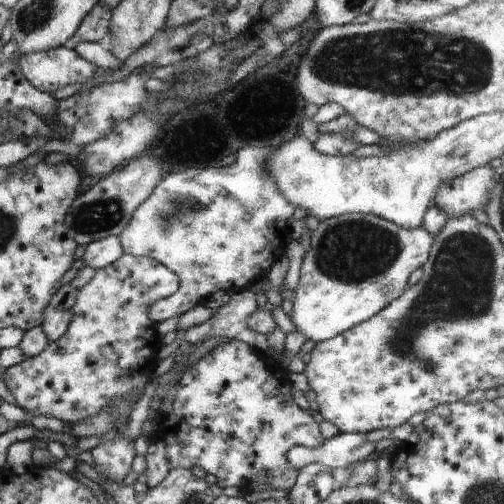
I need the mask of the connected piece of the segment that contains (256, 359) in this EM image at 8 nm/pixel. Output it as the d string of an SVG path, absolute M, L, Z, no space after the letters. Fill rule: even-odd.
M230 339L202 356L192 367L186 367L178 379L178 389L168 414L159 413L155 419L152 438L166 444L166 458L172 468L190 469L200 466L207 474L214 474L221 489L234 486L243 493L263 490L289 491L298 472L286 462L288 451L295 446L317 448L324 444L320 425L312 414L296 405L288 382L274 377L266 366L262 352L245 342Z

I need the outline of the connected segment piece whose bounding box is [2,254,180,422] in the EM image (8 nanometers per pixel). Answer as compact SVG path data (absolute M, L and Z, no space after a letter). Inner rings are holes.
M123 254L113 262L96 271L92 280L78 290L72 306L72 316L66 334L49 342L38 356L28 357L8 369L2 370L4 384L29 417L54 416L62 422L80 422L100 412L108 412L116 400L140 392L150 381L160 364L158 350L162 337L156 331L156 323L148 316L148 304L172 294L180 288L180 280L172 270L152 258Z

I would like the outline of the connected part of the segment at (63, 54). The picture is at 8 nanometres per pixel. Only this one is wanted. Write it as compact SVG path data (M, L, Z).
M59 46L46 52L27 52L18 55L22 74L34 88L54 94L66 84L85 82L94 76L95 68L74 49Z

